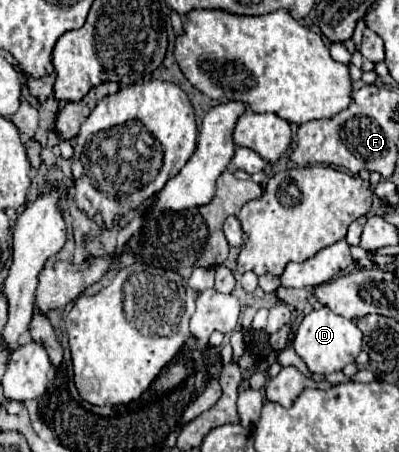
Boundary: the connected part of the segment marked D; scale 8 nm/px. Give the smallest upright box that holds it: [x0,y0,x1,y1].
[292,306,362,374]

